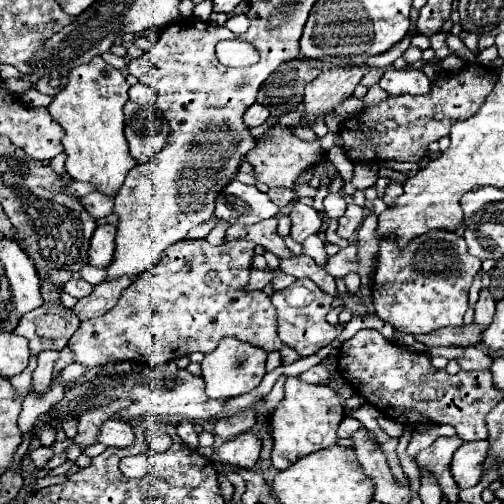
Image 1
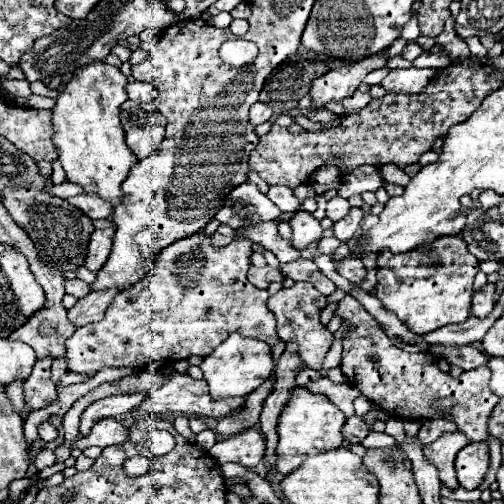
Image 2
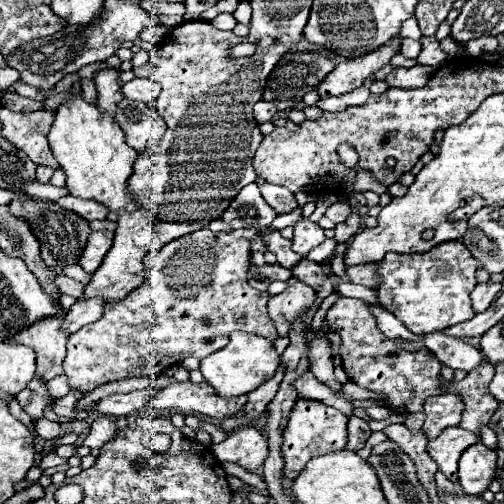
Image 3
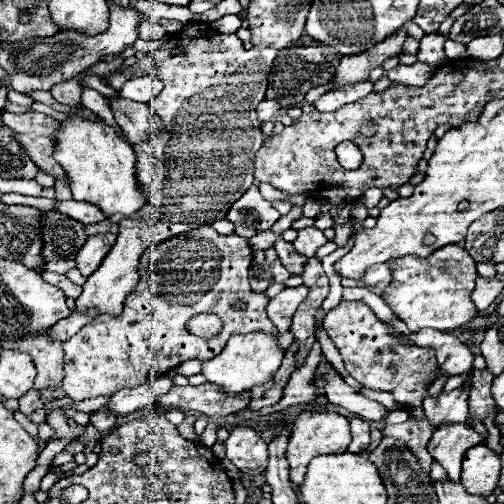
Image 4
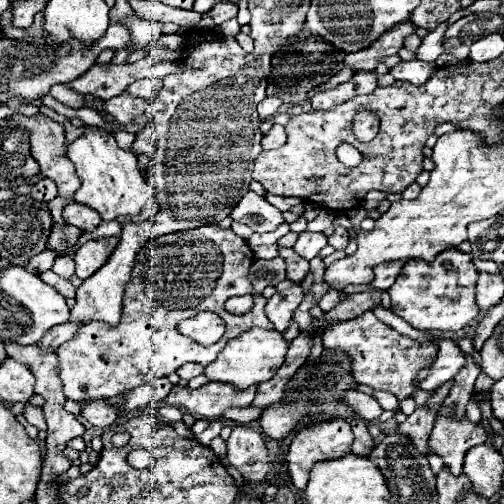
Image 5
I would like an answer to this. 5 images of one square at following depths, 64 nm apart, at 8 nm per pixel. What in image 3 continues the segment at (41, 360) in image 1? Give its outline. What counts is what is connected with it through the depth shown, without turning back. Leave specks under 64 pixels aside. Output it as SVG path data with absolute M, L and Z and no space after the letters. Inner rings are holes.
M38 374L34 376L34 380L32 380L16 398L18 398L20 406L22 406L32 418L40 418L42 412L44 412L44 408L46 408L48 404L52 404L52 400L54 400L54 398L50 396L48 388L46 388L46 382L40 380Z

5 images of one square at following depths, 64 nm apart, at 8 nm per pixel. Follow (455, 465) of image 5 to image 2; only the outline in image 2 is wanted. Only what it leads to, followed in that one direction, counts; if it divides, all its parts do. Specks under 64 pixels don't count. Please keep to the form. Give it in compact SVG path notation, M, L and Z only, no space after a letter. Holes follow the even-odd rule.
M452 432L452 434L442 434L436 442L424 446L424 456L428 456L432 464L436 464L442 484L448 486L450 490L458 488L458 480L454 472L454 458L466 444L470 444L466 436L462 436L460 432Z

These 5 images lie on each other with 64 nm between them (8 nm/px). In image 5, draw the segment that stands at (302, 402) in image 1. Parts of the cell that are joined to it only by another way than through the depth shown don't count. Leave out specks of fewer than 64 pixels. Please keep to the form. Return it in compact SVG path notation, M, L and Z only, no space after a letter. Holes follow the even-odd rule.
M324 420L322 424L310 424L308 428L302 428L300 432L296 432L296 436L292 438L292 444L288 448L288 454L286 454L288 474L290 474L292 484L298 490L304 490L306 482L308 482L308 472L314 466L314 462L332 460L332 458L340 458L340 456L350 454L352 440L354 440L354 434L350 430L348 420Z

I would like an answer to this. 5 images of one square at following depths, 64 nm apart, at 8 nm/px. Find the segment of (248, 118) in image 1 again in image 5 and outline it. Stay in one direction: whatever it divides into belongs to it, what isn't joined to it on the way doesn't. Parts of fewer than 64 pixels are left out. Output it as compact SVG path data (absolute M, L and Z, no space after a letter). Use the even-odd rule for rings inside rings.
M276 96L264 98L264 100L258 104L258 114L260 114L260 118L262 118L262 120L272 118L272 116L278 112L280 104L282 104L282 102L280 102L280 98L276 98Z

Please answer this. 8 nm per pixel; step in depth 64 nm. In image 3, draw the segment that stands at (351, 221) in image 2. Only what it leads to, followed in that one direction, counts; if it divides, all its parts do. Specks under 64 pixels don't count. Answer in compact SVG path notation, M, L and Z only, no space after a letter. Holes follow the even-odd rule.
M354 210L344 222L340 222L340 224L336 224L336 228L334 228L334 232L336 232L336 242L348 242L356 232L358 232L358 228L360 228L360 220L362 220L362 216Z

